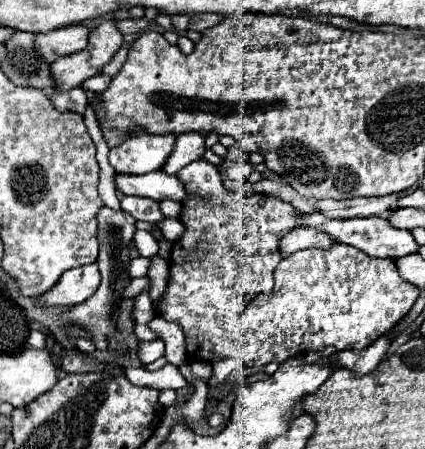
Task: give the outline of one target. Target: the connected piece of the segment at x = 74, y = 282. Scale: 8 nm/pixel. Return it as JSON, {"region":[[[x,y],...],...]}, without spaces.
{"region":[[[97,263],[69,269],[61,275],[57,287],[37,297],[41,307],[71,307],[89,299],[99,287],[99,267]]]}

